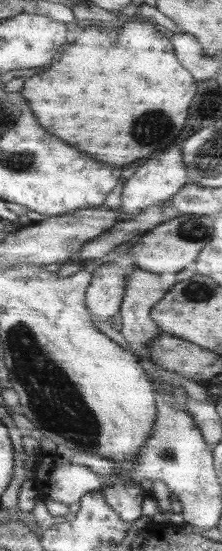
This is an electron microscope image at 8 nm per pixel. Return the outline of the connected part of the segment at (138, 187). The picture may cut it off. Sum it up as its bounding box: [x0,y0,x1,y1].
[121,145,189,217]

